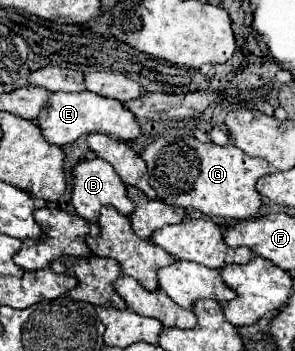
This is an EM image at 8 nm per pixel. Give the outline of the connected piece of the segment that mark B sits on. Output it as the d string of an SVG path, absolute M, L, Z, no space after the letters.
M91 158L91 160L81 160L71 168L73 174L73 194L71 194L71 204L75 212L89 222L97 222L97 210L101 206L113 206L119 214L127 216L133 210L133 202L125 194L125 184L117 180L117 172L113 172L111 164L105 164L101 158Z

